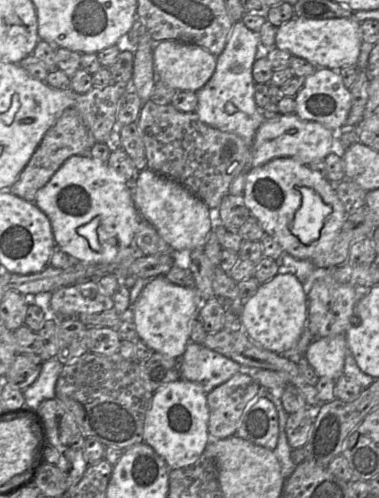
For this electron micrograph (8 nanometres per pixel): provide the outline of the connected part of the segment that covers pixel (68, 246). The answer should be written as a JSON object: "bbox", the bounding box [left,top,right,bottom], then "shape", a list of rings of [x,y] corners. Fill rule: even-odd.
{"bbox":[34,154,141,263],"shape":[[[89,154],[72,155],[37,192],[34,203],[50,220],[55,244],[72,261],[83,263],[111,262],[120,250],[130,246],[141,216],[135,206],[127,181],[107,162],[95,159]]]}

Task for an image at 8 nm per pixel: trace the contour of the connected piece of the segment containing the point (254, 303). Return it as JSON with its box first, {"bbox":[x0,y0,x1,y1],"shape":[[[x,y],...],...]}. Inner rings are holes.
{"bbox":[240,273,307,355],"shape":[[[278,273],[259,284],[255,294],[243,303],[240,321],[248,337],[260,347],[282,355],[297,344],[307,327],[307,296],[299,280],[291,273]]]}

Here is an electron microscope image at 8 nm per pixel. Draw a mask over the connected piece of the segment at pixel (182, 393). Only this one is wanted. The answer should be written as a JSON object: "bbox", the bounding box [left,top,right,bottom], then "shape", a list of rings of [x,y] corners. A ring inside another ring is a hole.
{"bbox":[143,379,211,469],"shape":[[[178,379],[156,390],[151,398],[143,428],[143,442],[162,457],[170,469],[195,463],[211,439],[208,433],[207,394],[200,383]]]}

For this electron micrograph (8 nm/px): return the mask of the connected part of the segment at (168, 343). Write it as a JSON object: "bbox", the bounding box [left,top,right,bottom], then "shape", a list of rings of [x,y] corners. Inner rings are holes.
{"bbox":[130,276,202,359],"shape":[[[164,276],[148,280],[137,300],[130,307],[130,318],[138,338],[154,352],[180,359],[190,342],[192,319],[202,304],[195,288],[174,285]]]}

